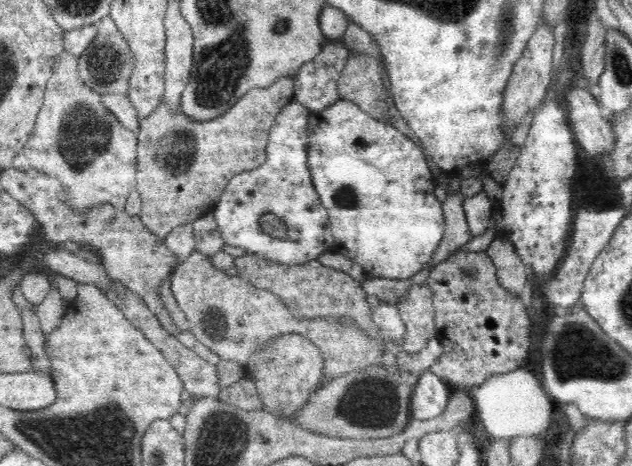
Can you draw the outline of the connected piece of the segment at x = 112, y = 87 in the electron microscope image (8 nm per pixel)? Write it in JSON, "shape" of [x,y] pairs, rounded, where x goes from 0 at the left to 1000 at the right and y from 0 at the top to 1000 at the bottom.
{"shape":[[[172,34],[163,36],[153,49],[153,79],[144,90],[138,109],[123,122],[123,157],[136,187],[163,202],[203,204],[206,167],[214,146],[214,120],[207,99],[188,69],[185,52]]]}

